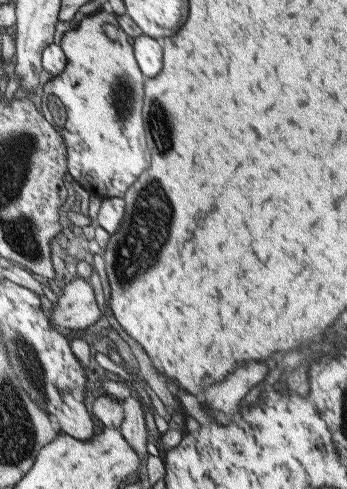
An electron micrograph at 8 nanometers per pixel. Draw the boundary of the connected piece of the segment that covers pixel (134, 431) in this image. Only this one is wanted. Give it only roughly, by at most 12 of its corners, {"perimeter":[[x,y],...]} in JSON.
{"perimeter":[[135,394],[121,399],[125,418],[120,432],[140,459],[149,456],[145,410]]}

